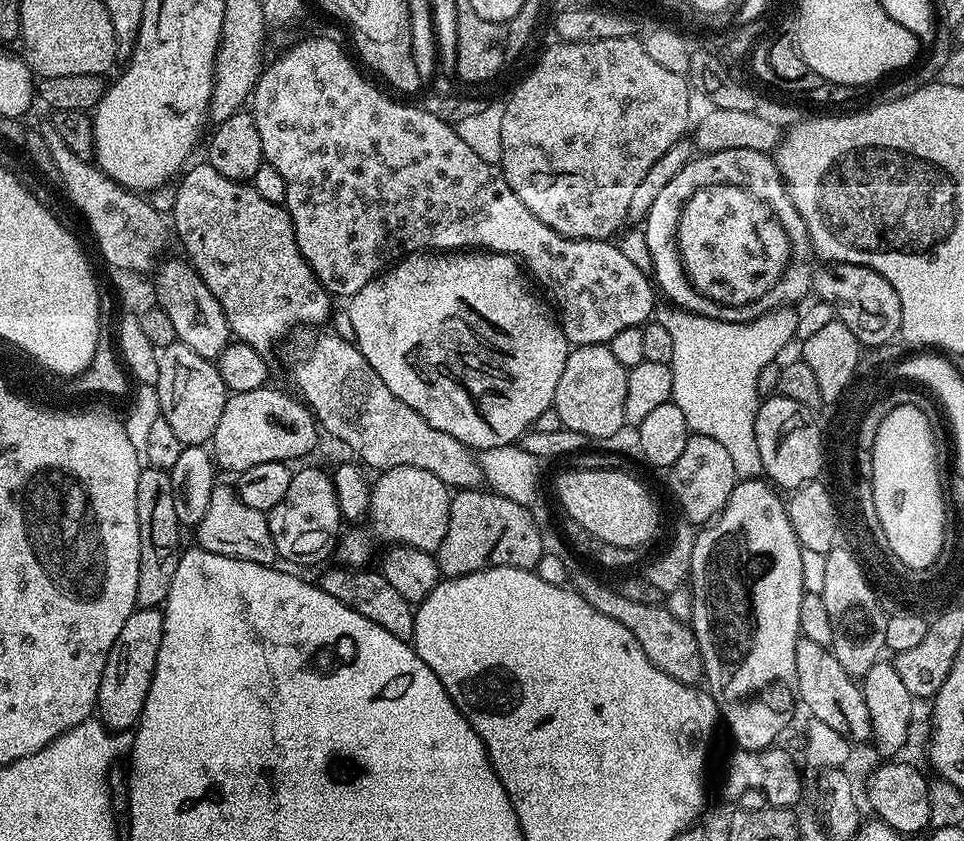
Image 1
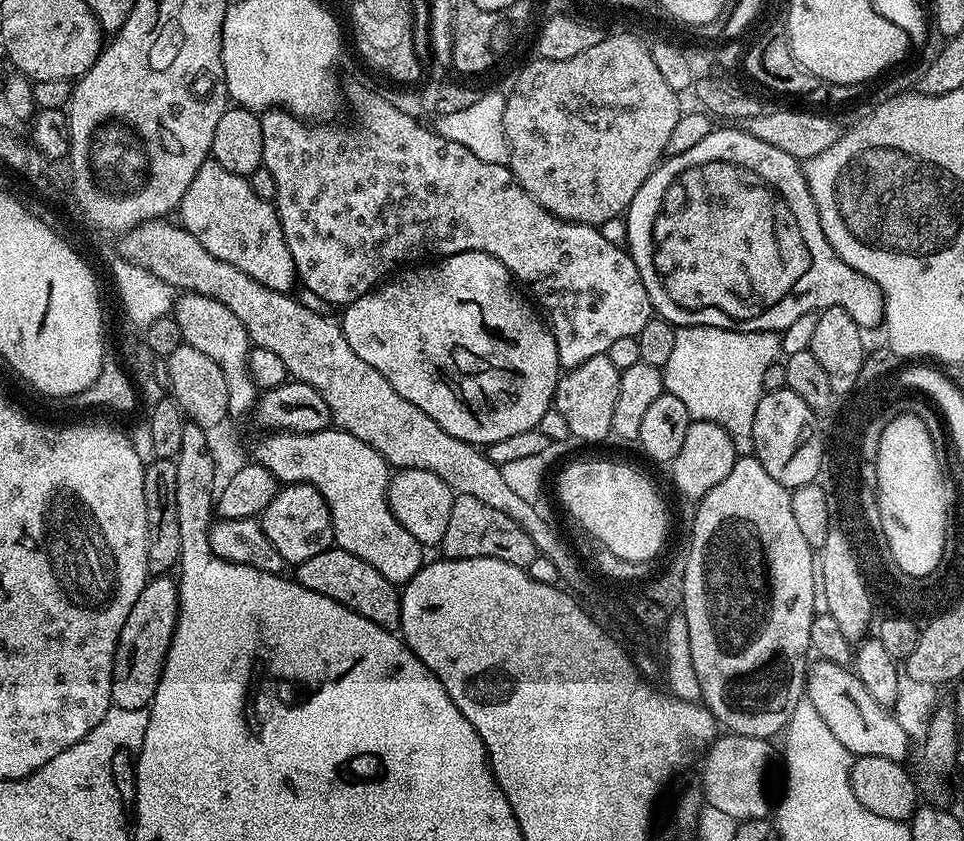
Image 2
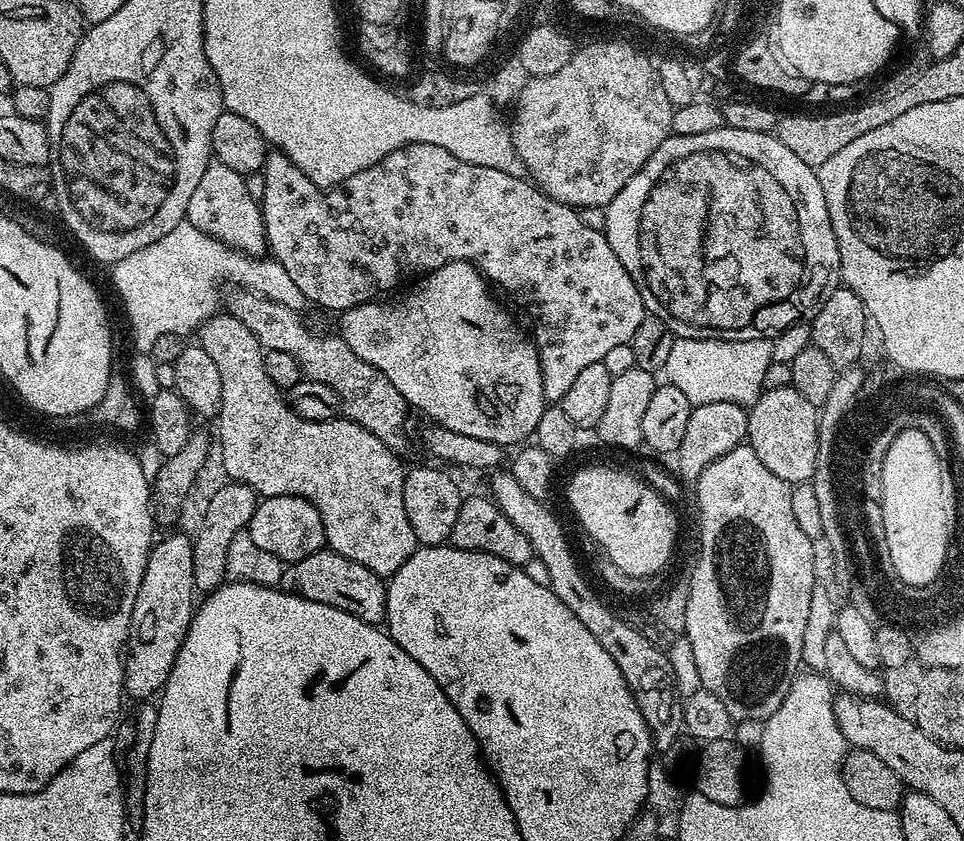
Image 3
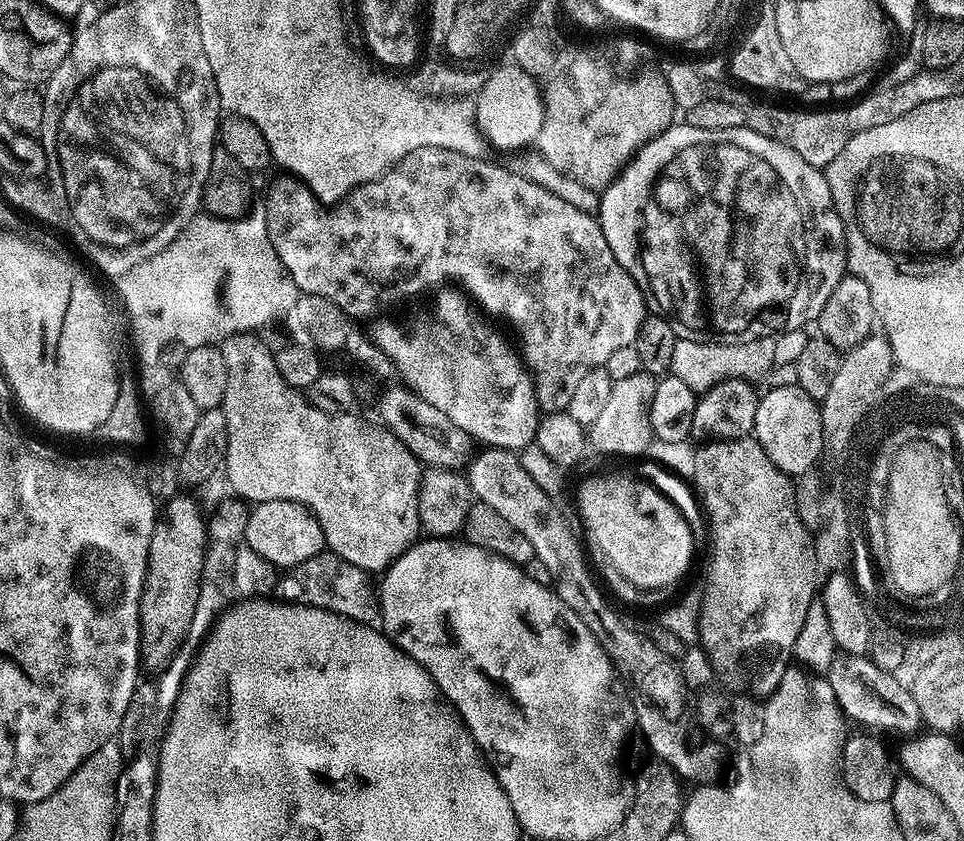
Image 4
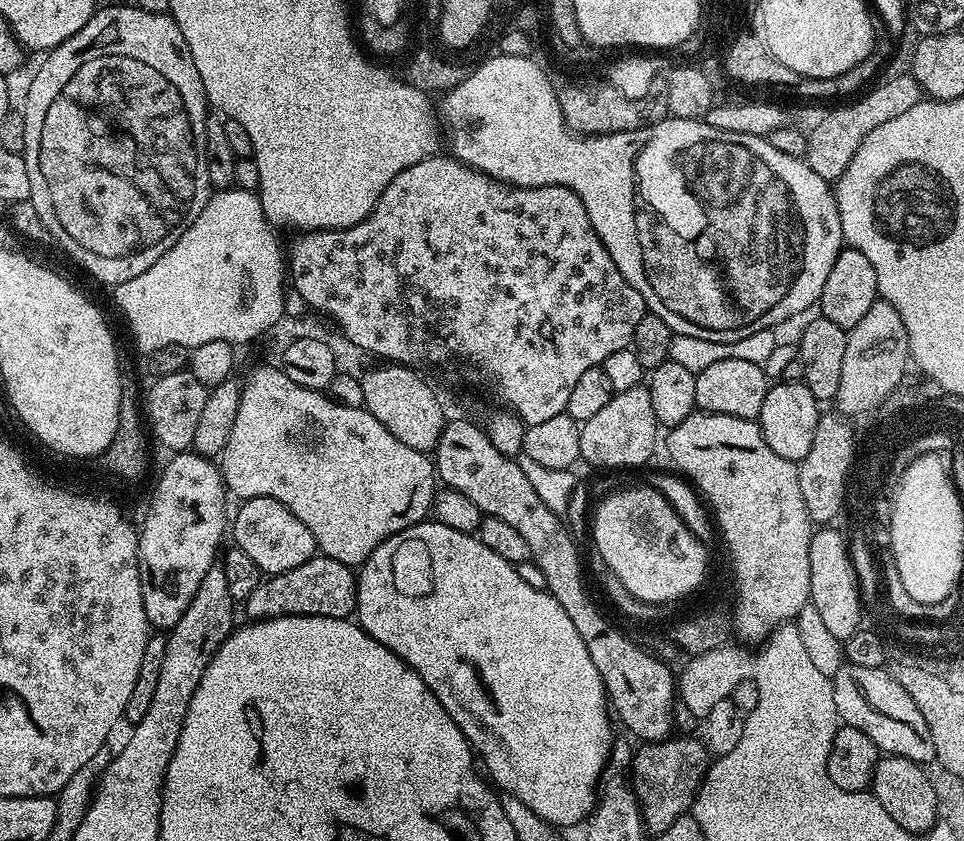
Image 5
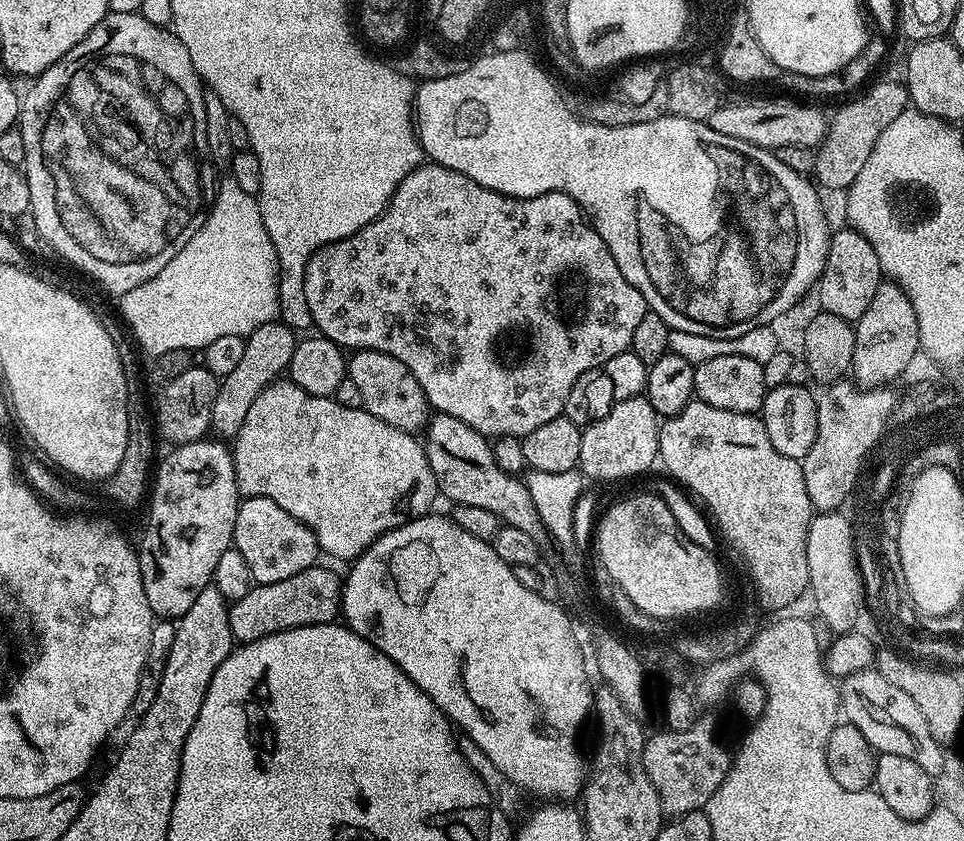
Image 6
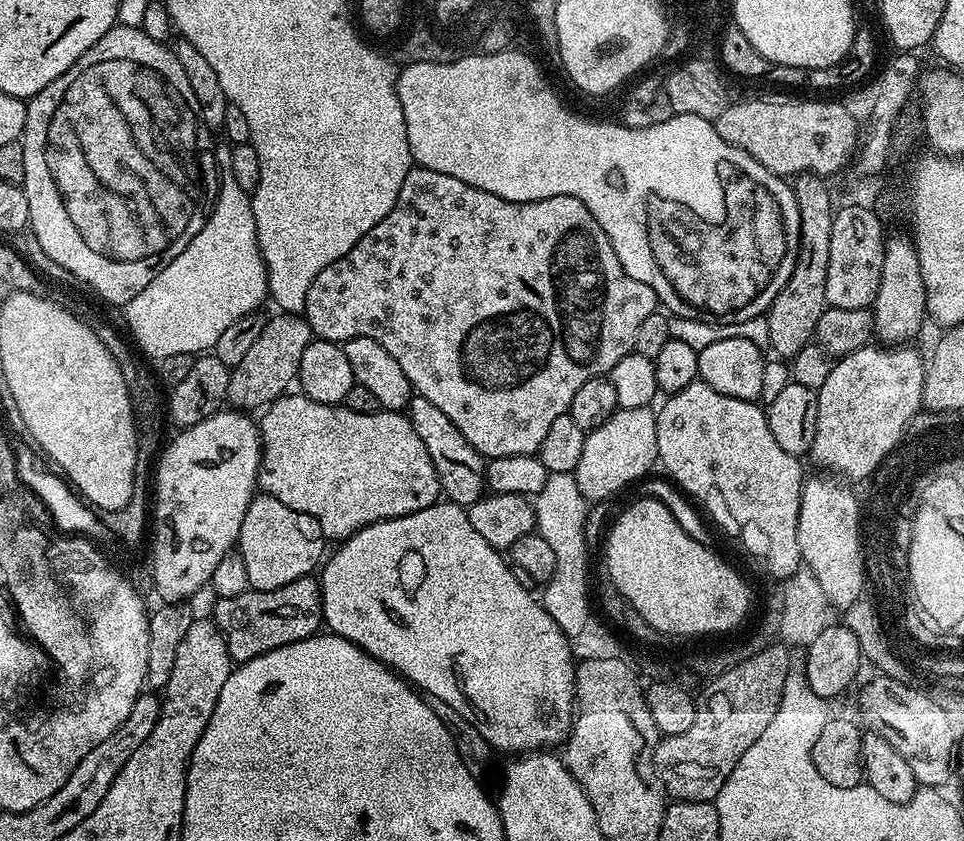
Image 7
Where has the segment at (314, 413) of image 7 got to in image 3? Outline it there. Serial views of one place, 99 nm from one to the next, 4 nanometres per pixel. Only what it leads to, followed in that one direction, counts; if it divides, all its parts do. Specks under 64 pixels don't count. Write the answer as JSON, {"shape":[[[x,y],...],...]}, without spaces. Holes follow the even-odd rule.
{"shape":[[[217,314],[210,317],[199,327],[199,336],[198,347],[206,350],[206,354],[210,354],[210,358],[214,358],[214,366],[218,366],[218,378],[222,378],[222,402],[220,403],[218,423],[220,423],[220,460],[224,463],[225,474],[228,475],[225,477],[229,481],[250,486],[261,497],[304,496],[316,507],[318,514],[322,518],[327,547],[354,562],[362,562],[362,566],[374,570],[374,574],[385,578],[394,575],[416,553],[418,547],[414,526],[410,526],[410,518],[406,518],[406,502],[404,501],[404,474],[406,468],[405,465],[400,465],[401,457],[393,452],[390,446],[386,446],[386,442],[382,442],[382,438],[374,438],[374,434],[370,434],[370,430],[358,426],[352,420],[337,418],[326,422],[314,422],[298,415],[292,409],[291,404],[288,403],[285,393],[278,386],[274,386],[274,382],[270,382],[270,374],[266,374],[266,362],[264,361],[266,350],[258,342],[258,338],[254,338],[254,334],[250,334],[250,330],[246,330],[246,326],[236,316]]]}

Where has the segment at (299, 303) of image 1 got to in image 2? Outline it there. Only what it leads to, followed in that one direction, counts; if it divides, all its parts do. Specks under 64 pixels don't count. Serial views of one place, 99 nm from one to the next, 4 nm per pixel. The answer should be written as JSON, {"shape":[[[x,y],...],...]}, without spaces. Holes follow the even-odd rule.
{"shape":[[[205,160],[198,174],[194,174],[194,182],[190,182],[190,190],[186,190],[182,198],[178,220],[186,231],[202,242],[202,246],[206,246],[210,254],[214,254],[214,258],[238,266],[238,270],[254,282],[274,292],[291,293],[292,287],[297,287],[294,258],[286,246],[275,203],[258,198],[251,179],[230,174],[230,170],[218,166],[216,160]]]}

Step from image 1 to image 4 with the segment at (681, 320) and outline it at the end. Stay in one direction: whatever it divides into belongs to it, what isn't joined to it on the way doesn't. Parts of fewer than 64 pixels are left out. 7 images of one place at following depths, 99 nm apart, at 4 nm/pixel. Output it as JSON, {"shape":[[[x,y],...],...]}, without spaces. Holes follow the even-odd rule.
{"shape":[[[776,336],[754,338],[750,342],[737,344],[719,344],[718,342],[694,342],[677,340],[674,346],[671,375],[682,378],[697,394],[703,394],[722,380],[747,380],[767,377],[774,364],[774,342]]]}

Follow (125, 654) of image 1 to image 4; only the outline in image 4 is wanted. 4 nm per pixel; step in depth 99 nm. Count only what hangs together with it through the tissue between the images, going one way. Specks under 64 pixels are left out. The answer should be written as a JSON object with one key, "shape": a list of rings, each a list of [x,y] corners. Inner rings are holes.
{"shape":[[[172,494],[167,497],[166,503],[163,505],[162,515],[156,521],[156,528],[152,532],[150,538],[150,548],[148,550],[148,569],[146,570],[146,578],[144,579],[144,589],[140,595],[140,658],[145,669],[156,668],[155,670],[163,669],[167,664],[168,659],[180,649],[180,643],[184,641],[186,630],[190,630],[190,618],[194,618],[194,606],[198,602],[198,586],[202,582],[202,562],[204,561],[204,547],[208,541],[208,526],[206,523],[205,513],[200,513],[200,508],[188,496],[178,496]]]}

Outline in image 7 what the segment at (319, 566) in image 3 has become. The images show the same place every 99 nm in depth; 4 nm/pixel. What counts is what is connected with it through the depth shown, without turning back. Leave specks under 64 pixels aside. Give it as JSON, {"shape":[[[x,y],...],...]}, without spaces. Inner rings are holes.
{"shape":[[[315,575],[286,582],[286,586],[278,586],[278,590],[249,590],[234,598],[221,596],[215,602],[216,609],[210,612],[211,619],[215,620],[216,629],[226,638],[228,653],[236,662],[317,635],[324,624],[324,603],[320,582]]]}

